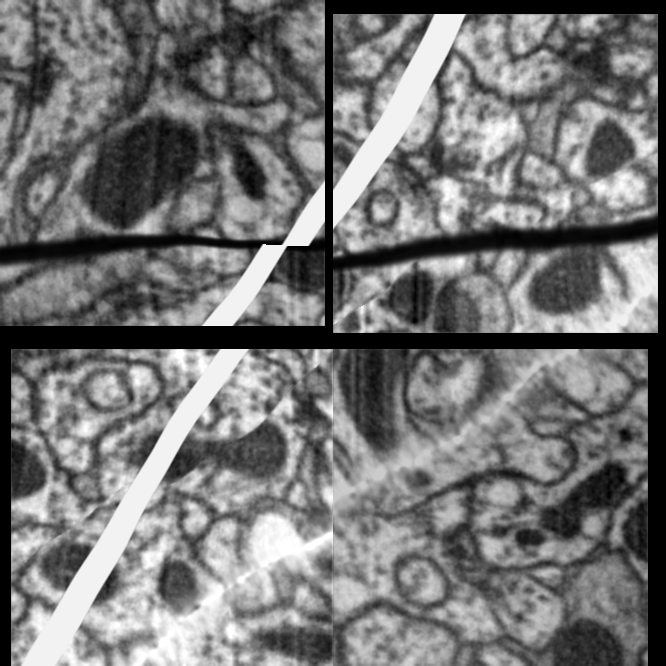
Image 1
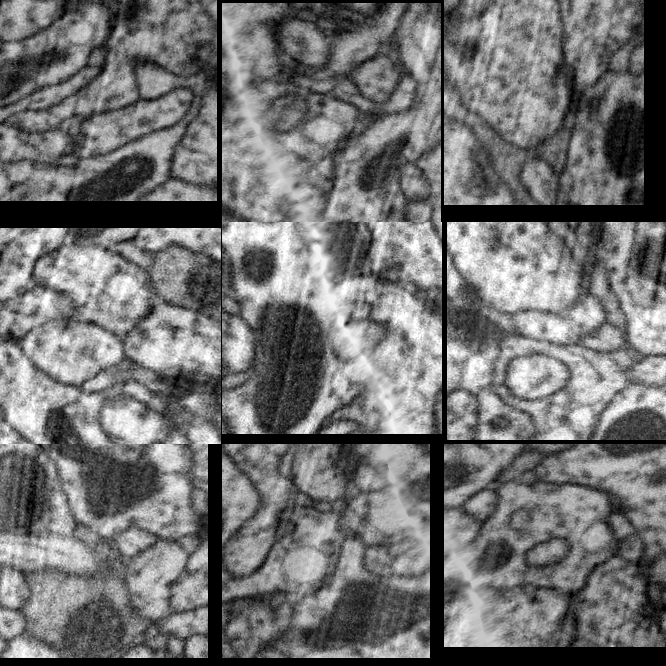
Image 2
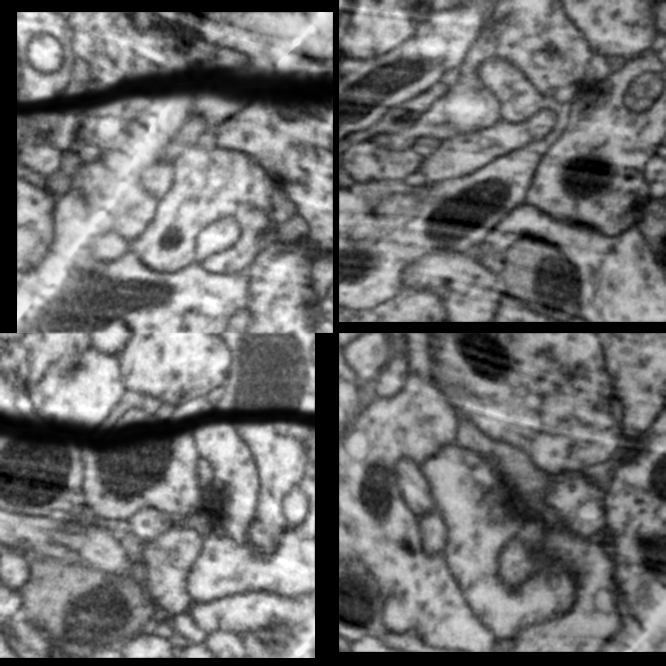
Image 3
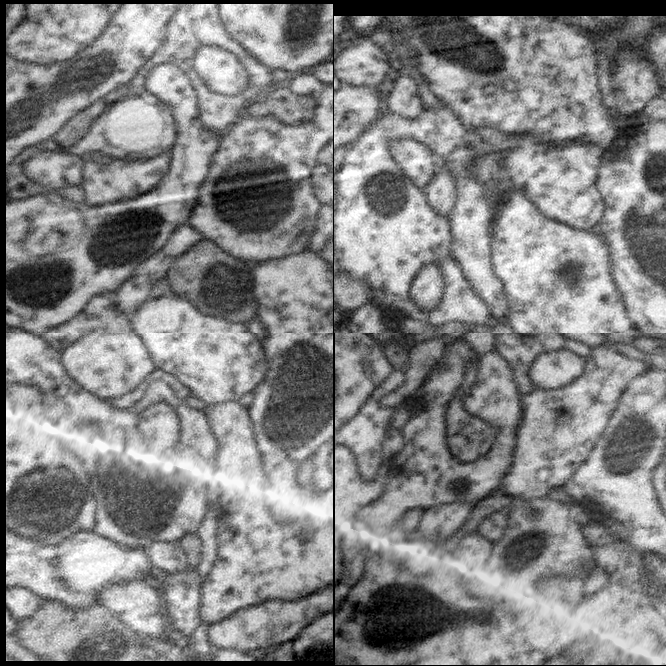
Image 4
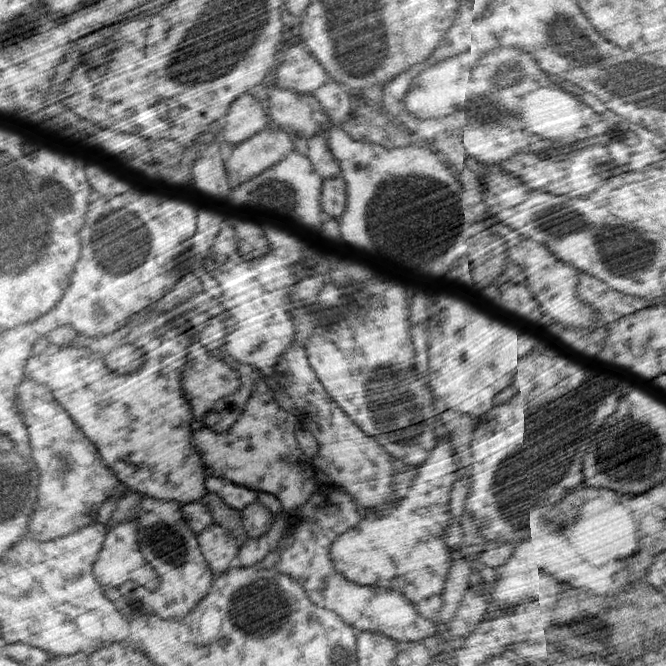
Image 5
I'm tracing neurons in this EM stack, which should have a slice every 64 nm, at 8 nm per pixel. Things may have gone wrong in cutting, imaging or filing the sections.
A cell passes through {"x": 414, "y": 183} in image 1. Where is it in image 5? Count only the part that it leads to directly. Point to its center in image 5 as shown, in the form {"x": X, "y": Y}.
{"x": 405, "y": 223}

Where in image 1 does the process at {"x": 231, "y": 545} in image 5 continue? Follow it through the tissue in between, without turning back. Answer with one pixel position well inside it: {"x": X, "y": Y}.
{"x": 219, "y": 544}

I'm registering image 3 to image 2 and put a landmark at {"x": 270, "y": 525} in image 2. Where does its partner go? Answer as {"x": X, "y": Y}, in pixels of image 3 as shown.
{"x": 280, "y": 505}

